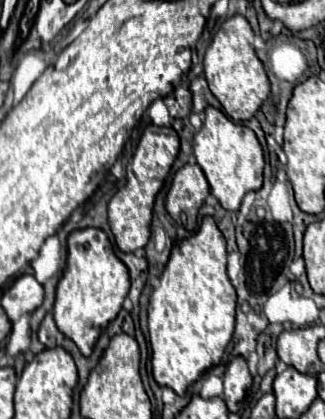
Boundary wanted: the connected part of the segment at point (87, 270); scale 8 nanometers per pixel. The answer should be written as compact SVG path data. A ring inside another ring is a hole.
M98 228L70 232L66 246L68 258L64 274L56 286L54 320L58 330L68 336L84 356L90 356L100 332L108 326L110 320L116 318L122 308L130 288L128 268L118 260L106 234Z

